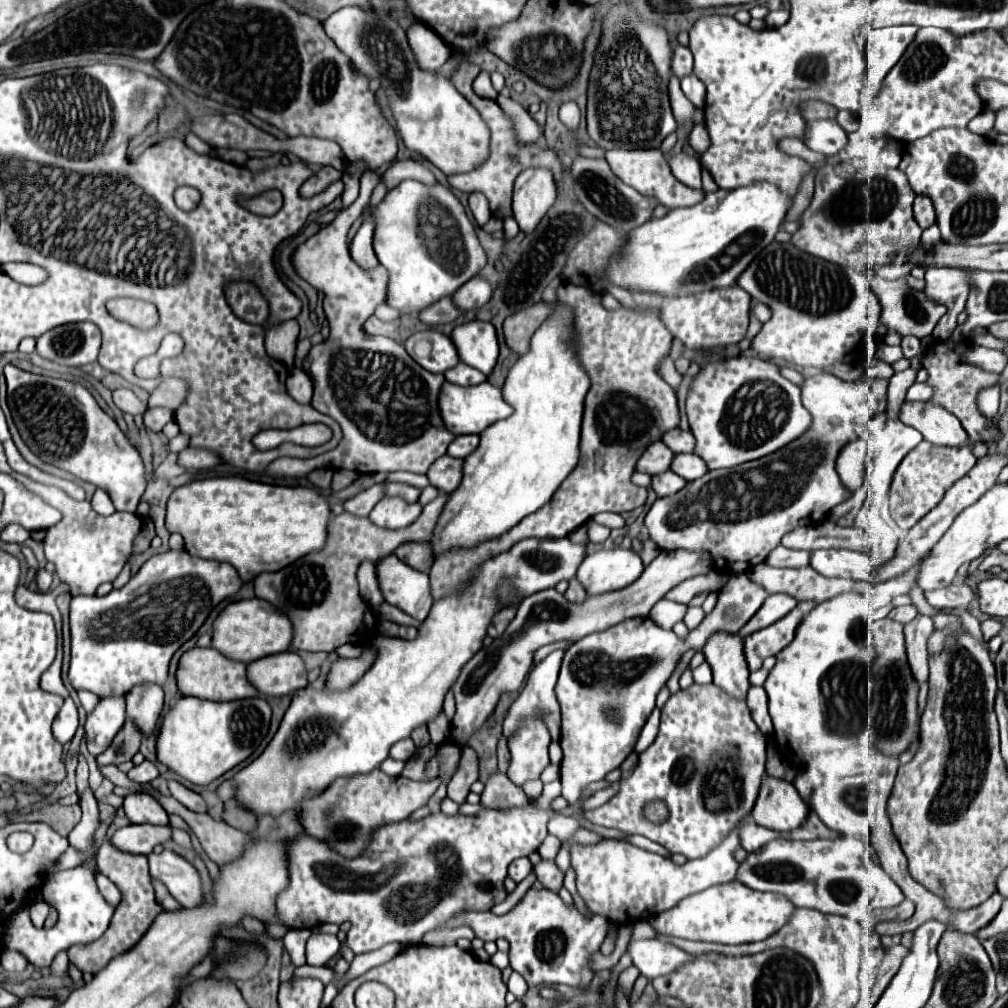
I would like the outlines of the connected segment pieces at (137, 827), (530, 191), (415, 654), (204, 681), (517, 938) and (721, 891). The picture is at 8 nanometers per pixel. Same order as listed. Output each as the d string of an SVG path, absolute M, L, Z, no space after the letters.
M130 824L120 828L112 836L112 844L130 854L148 856L156 844L164 844L172 838L172 826L154 826L154 824Z
M546 168L524 170L514 184L514 220L522 232L532 232L556 200L556 184Z
M570 538L522 540L514 544L508 552L490 558L486 564L482 564L476 570L476 576L468 586L466 594L458 594L434 602L416 640L388 638L376 634L376 638L370 642L370 646L376 650L376 660L354 686L342 692L304 688L294 694L292 704L286 710L280 728L272 738L272 742L268 744L268 748L234 776L238 784L238 800L242 800L244 806L252 808L256 814L278 816L284 810L296 806L306 796L320 794L340 776L366 774L378 768L382 760L388 758L388 750L394 742L408 738L414 728L428 724L428 720L436 718L438 712L442 710L442 700L446 692L456 682L460 668L480 650L482 638L486 636L486 628L492 616L500 610L496 588L500 586L502 578L508 576L520 596L530 596L538 590L554 588L562 580L570 580L584 558L586 558L586 544L576 544Z
M192 648L180 656L176 670L176 686L184 696L196 696L204 700L240 700L258 696L258 692L246 680L246 664L228 660L214 648Z
M530 888L524 898L510 910L506 912L504 916L496 916L492 912L464 912L464 914L458 914L454 918L450 918L444 926L440 928L446 928L446 926L460 926L460 924L470 924L476 932L478 938L482 938L484 942L496 942L498 938L504 938L508 940L510 944L510 966L520 972L530 986L540 986L540 984L568 984L568 986L576 986L580 990L588 988L594 972L590 970L588 966L588 958L592 952L600 950L600 944L602 940L606 938L606 930L608 930L608 920L594 914L592 918L584 918L574 906L568 908L558 894L554 892L546 892L544 888L536 890L536 888Z
M734 880L730 884L718 884L694 896L688 896L674 908L648 918L648 922L654 926L658 934L672 938L720 942L720 944L744 944L766 940L768 936L776 934L792 918L794 908L796 906L782 894L758 892Z

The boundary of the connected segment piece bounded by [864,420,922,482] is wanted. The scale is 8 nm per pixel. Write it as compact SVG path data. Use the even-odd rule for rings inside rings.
M886 420L878 442L874 442L868 460L864 482L890 482L902 458L922 442L922 434L900 420Z

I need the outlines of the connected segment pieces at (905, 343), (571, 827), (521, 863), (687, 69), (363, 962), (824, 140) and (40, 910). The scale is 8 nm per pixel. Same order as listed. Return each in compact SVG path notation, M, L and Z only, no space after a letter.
M904 336L900 346L902 346L902 352L904 352L904 358L908 358L908 360L912 360L914 356L920 356L924 352L922 344L916 336Z
M552 816L548 822L548 832L552 836L556 836L562 844L564 840L572 840L574 832L580 828L580 822L576 818L568 818L568 816Z
M518 858L518 860L514 860L514 862L508 866L508 876L510 876L514 882L522 882L522 880L528 876L530 870L532 870L530 860L528 860L528 858Z
M676 46L672 56L672 72L682 80L684 76L692 74L692 52L686 46Z
M388 944L388 946L380 948L380 950L370 952L370 954L356 956L356 960L354 960L354 962L352 962L352 966L348 968L346 976L344 976L344 978L336 984L338 992L340 992L348 980L352 980L356 978L356 976L360 976L360 974L368 972L370 968L374 968L374 966L378 966L378 964L382 964L382 962L392 960L398 952L400 952L400 946L396 946L396 944Z
M814 120L814 122L808 122L804 144L808 148L814 148L816 152L834 156L844 150L844 146L848 144L848 136L836 124L836 120Z
M36 902L36 904L32 904L32 908L30 908L30 918L32 918L32 924L34 924L36 928L40 928L40 926L44 924L46 916L48 916L48 904L46 904L46 902Z

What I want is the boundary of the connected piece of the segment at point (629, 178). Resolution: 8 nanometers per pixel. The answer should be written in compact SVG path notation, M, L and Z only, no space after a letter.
M650 148L650 150L608 150L606 152L606 160L612 168L612 172L628 186L636 188L638 192L642 192L644 196L652 196L656 198L662 206L666 208L682 208L682 206L694 206L698 202L704 200L704 190L694 190L684 186L680 180L674 178L674 174L670 172L670 166L664 158L664 154L658 148Z

